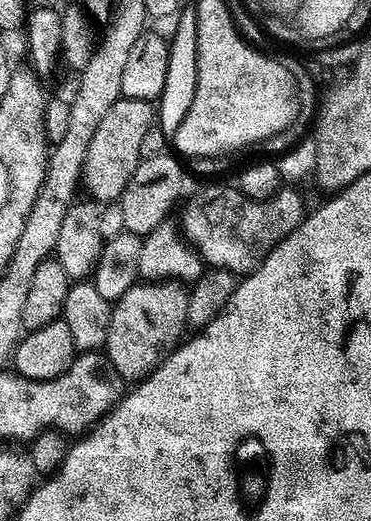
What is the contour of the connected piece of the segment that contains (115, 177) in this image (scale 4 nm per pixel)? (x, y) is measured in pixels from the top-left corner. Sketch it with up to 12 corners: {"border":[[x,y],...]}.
{"border":[[119,97],[91,136],[84,177],[120,199],[142,160],[155,106]]}

